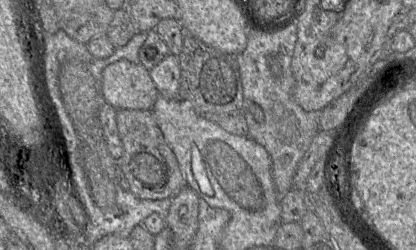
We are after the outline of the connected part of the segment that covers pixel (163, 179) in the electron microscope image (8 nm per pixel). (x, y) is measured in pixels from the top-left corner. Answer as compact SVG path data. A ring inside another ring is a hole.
M117 110L116 123L123 144L123 155L116 162L120 165L128 181L129 191L134 196L145 200L173 198L187 186L177 158L151 110Z

